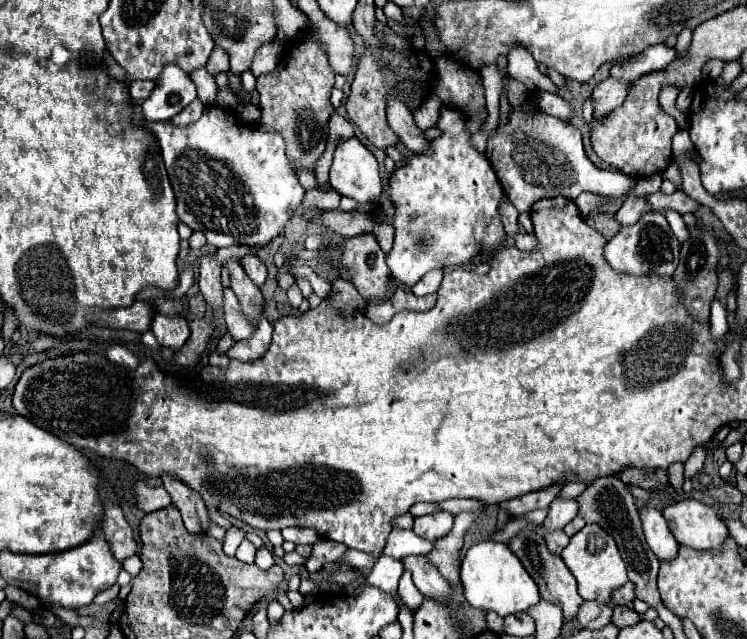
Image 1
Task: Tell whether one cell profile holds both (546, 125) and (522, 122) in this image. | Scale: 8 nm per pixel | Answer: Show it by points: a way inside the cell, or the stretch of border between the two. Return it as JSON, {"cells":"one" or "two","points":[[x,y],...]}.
{"cells":"one","points":[[532,133]]}

